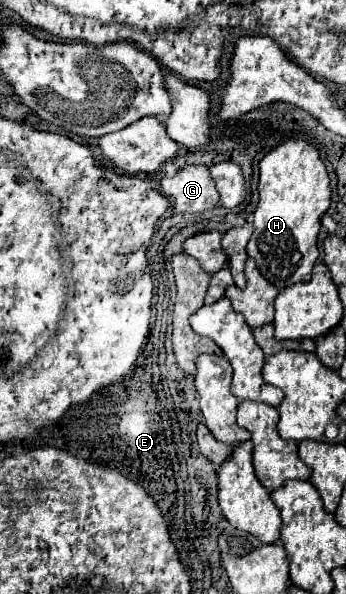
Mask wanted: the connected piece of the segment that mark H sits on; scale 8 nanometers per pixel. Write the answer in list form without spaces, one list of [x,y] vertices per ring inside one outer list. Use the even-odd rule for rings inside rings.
[[[289,139],[259,163],[259,205],[253,215],[255,233],[247,245],[247,253],[257,263],[261,275],[277,289],[311,279],[311,269],[319,257],[317,237],[321,217],[329,205],[329,175],[311,143]]]

